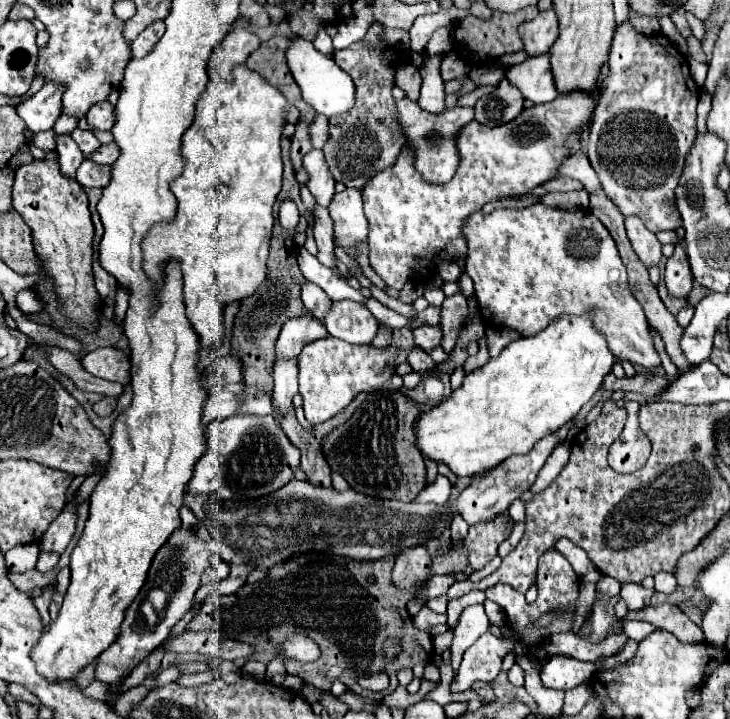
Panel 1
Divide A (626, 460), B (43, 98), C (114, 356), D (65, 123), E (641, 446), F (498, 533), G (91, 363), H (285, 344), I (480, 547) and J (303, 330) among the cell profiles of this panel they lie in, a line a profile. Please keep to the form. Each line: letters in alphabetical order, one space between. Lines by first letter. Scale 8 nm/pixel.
A E
B
C G
D
F I
H J

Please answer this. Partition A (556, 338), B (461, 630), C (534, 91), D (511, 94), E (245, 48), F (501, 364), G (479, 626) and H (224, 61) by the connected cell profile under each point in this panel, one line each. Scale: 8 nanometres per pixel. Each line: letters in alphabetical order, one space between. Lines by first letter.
A F
B G
C
D
E H

